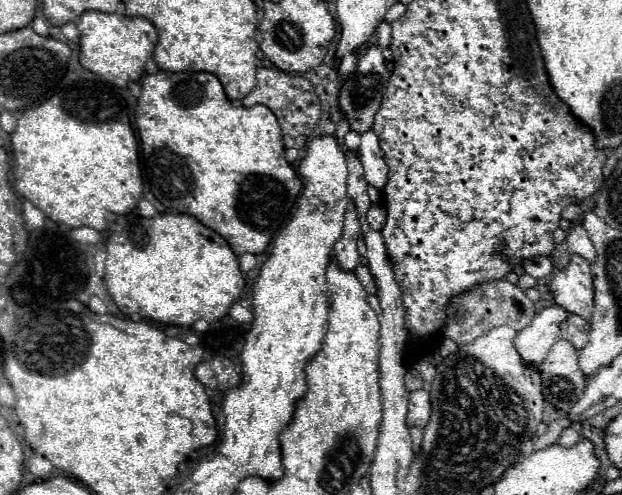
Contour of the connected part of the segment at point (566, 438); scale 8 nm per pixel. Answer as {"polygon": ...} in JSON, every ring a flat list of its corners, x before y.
{"polygon":[[564,429,558,439,558,445,560,447,574,447,578,441,580,441,580,433,576,429]]}

